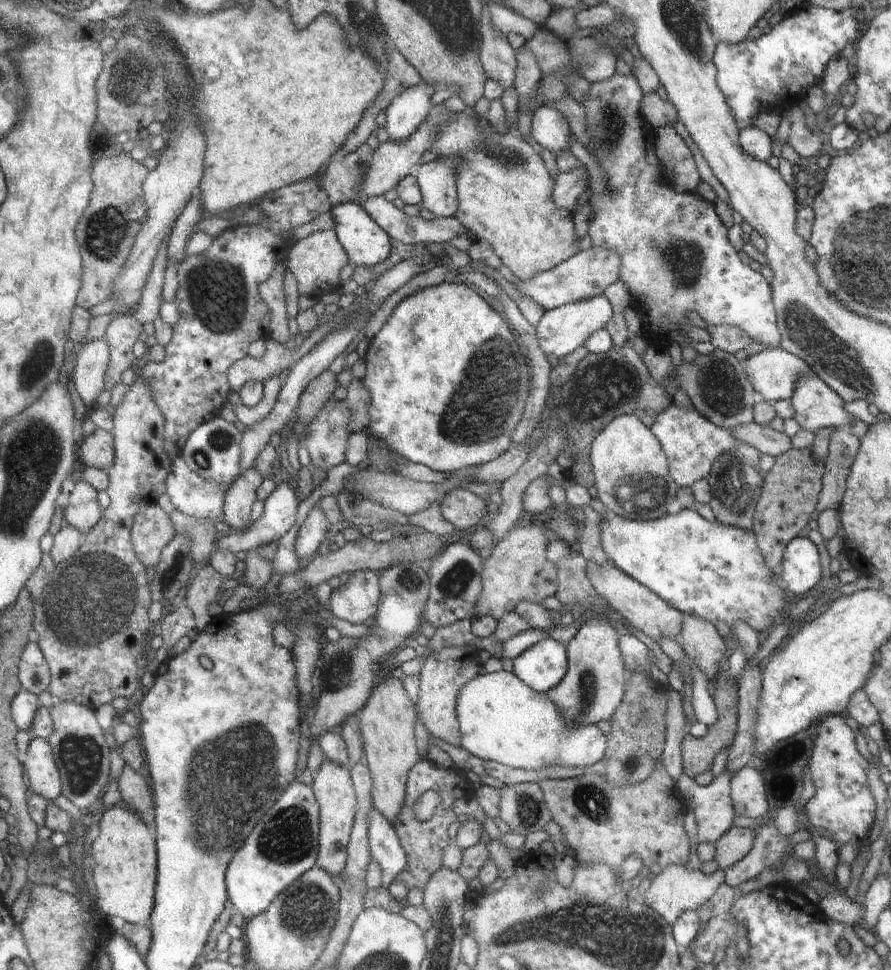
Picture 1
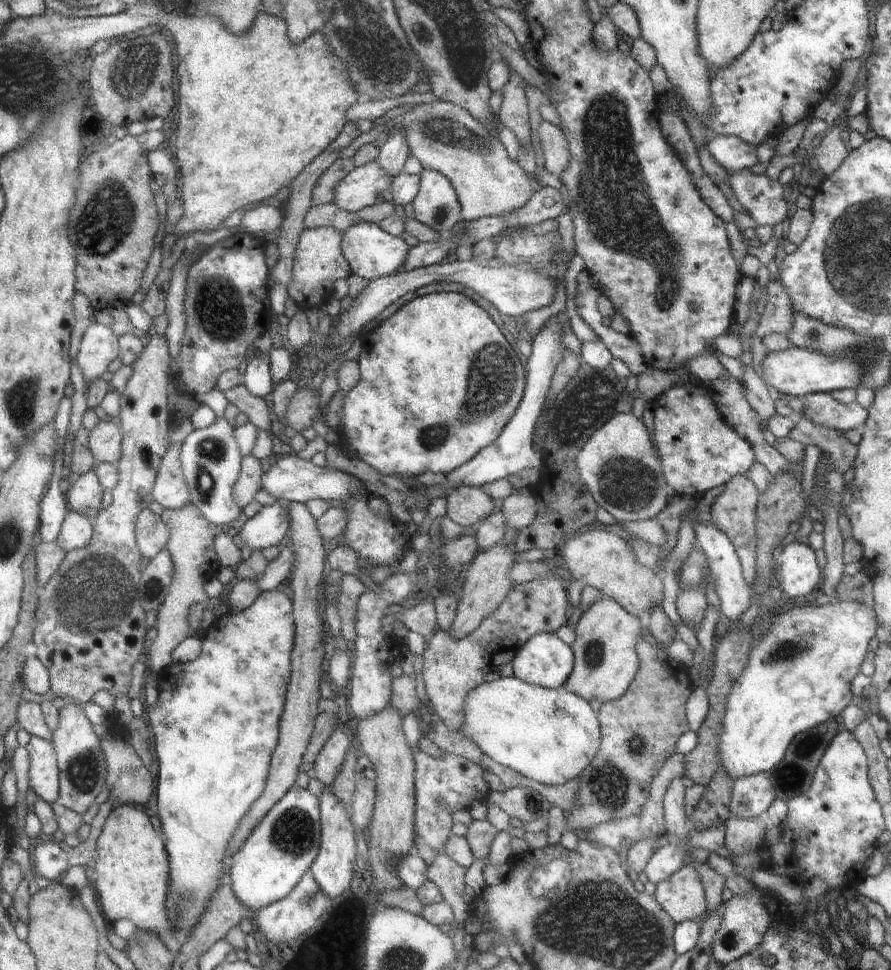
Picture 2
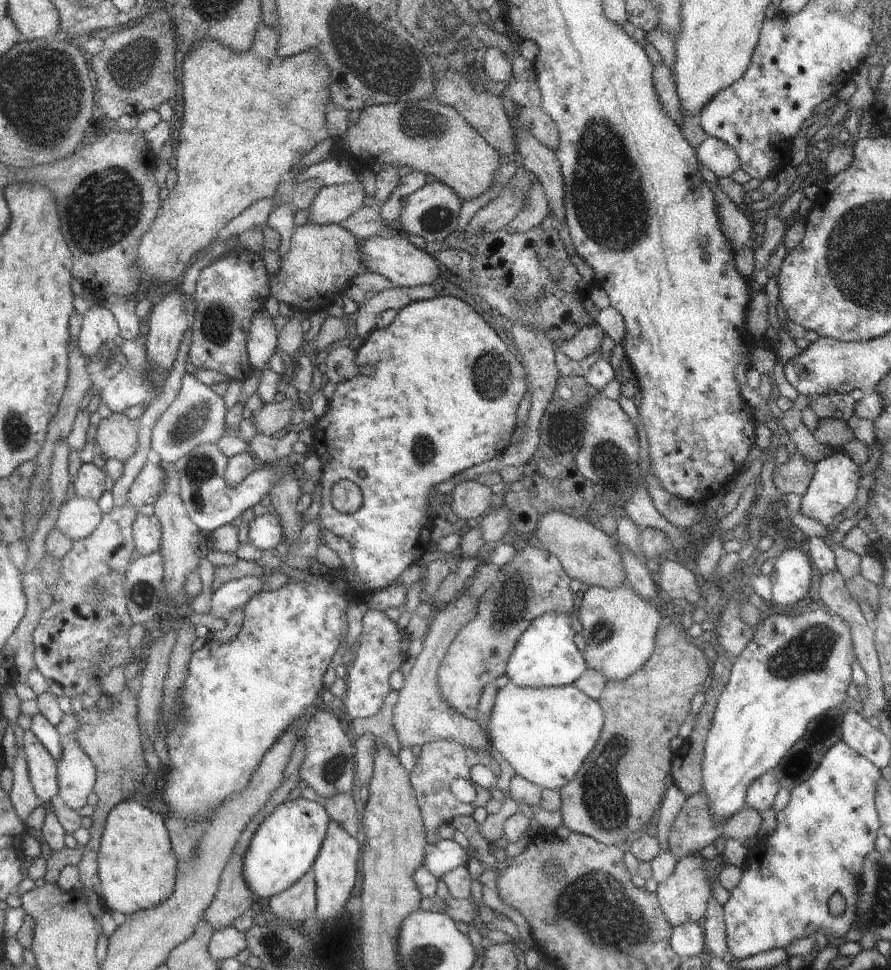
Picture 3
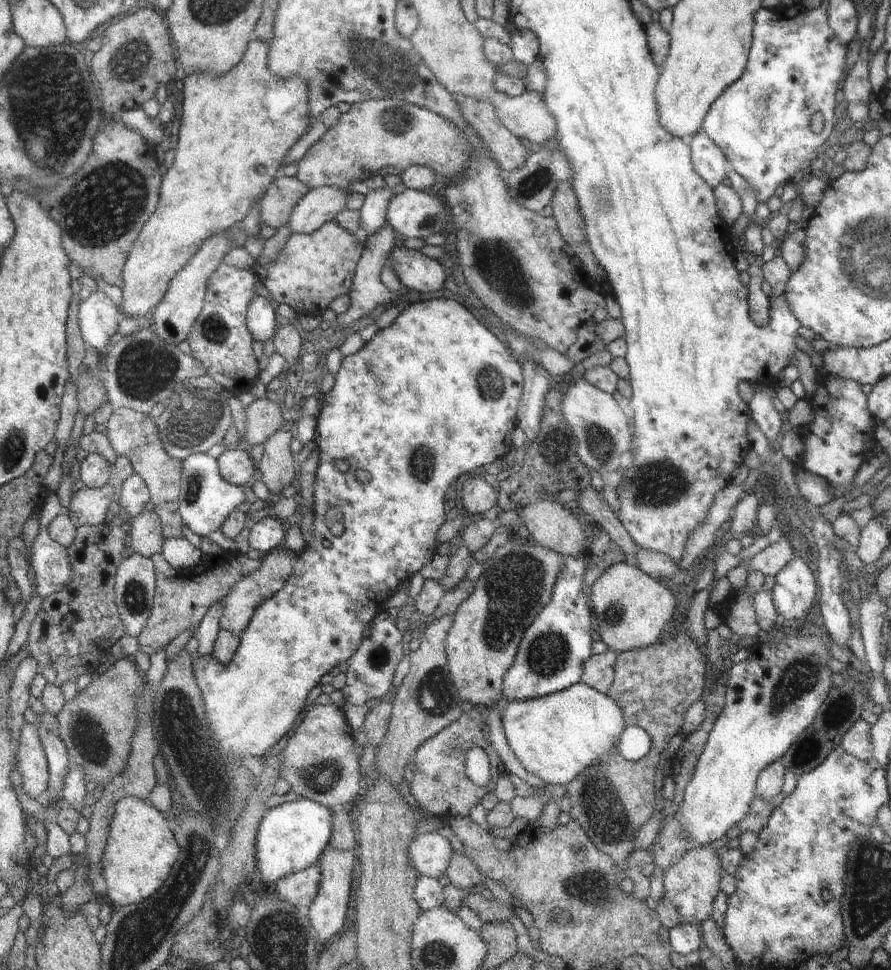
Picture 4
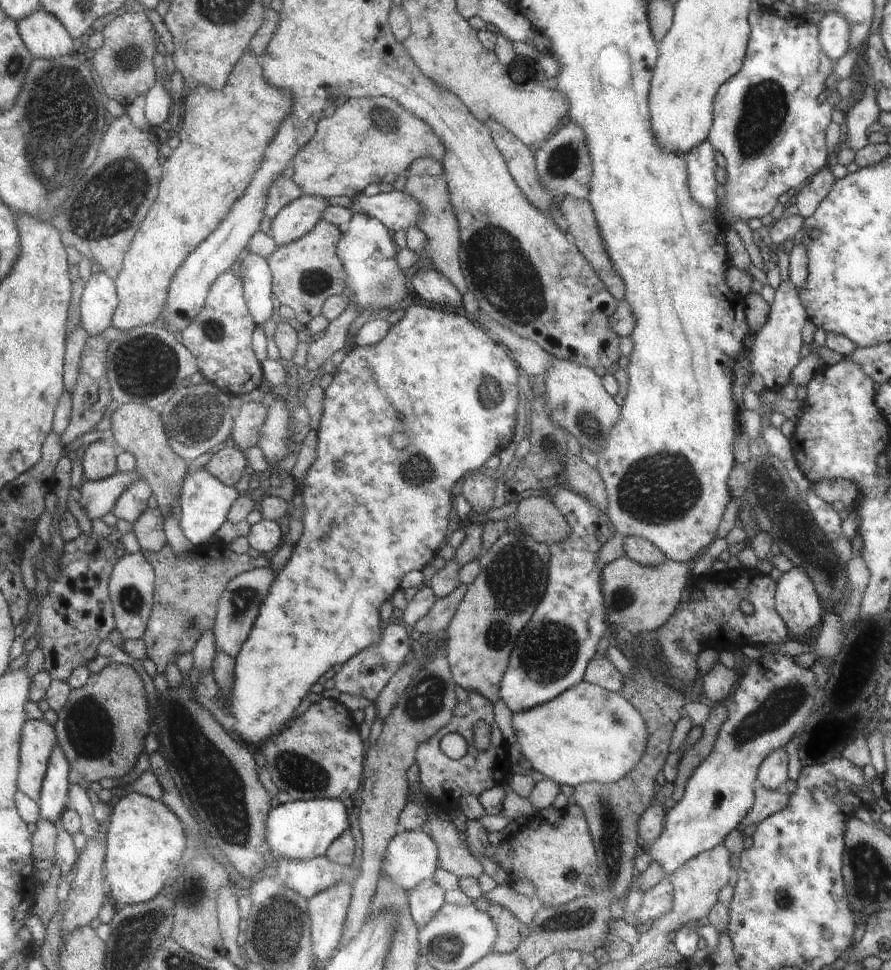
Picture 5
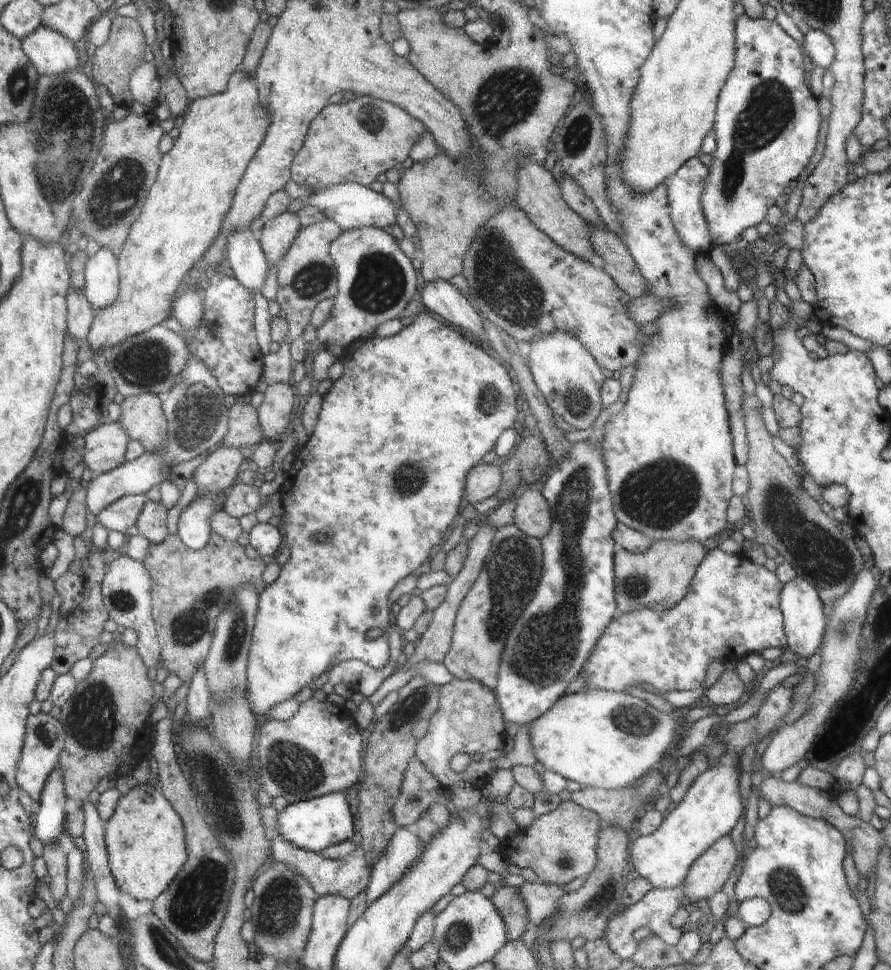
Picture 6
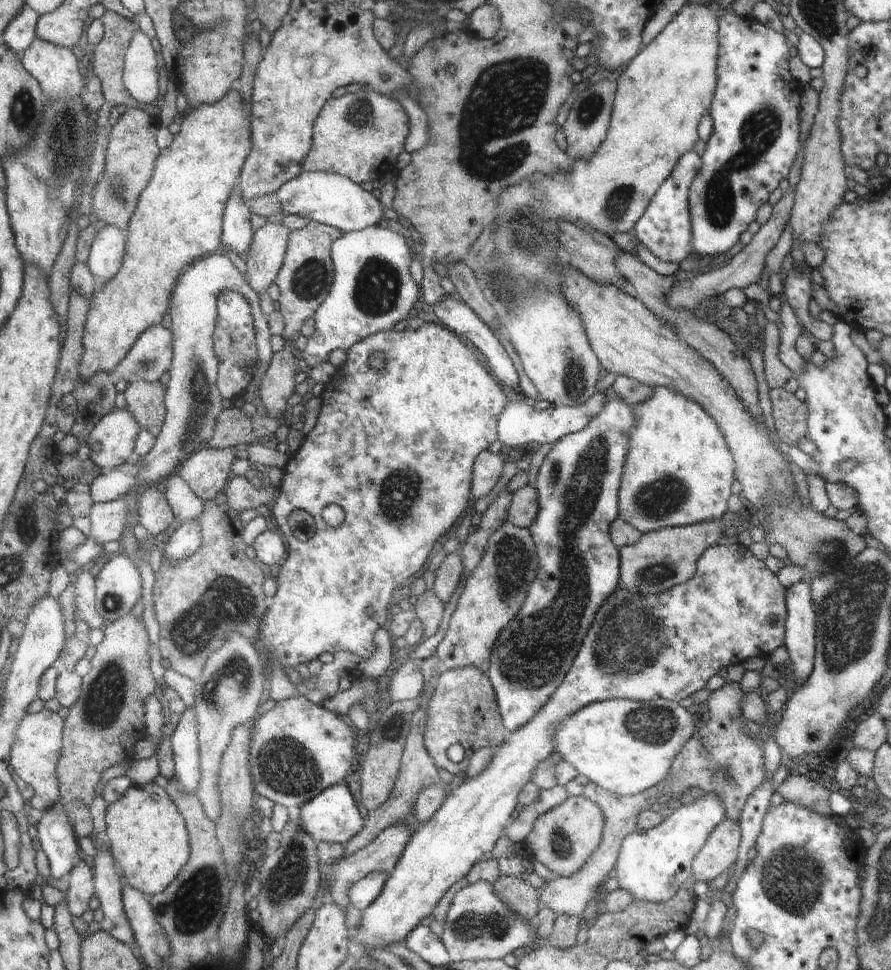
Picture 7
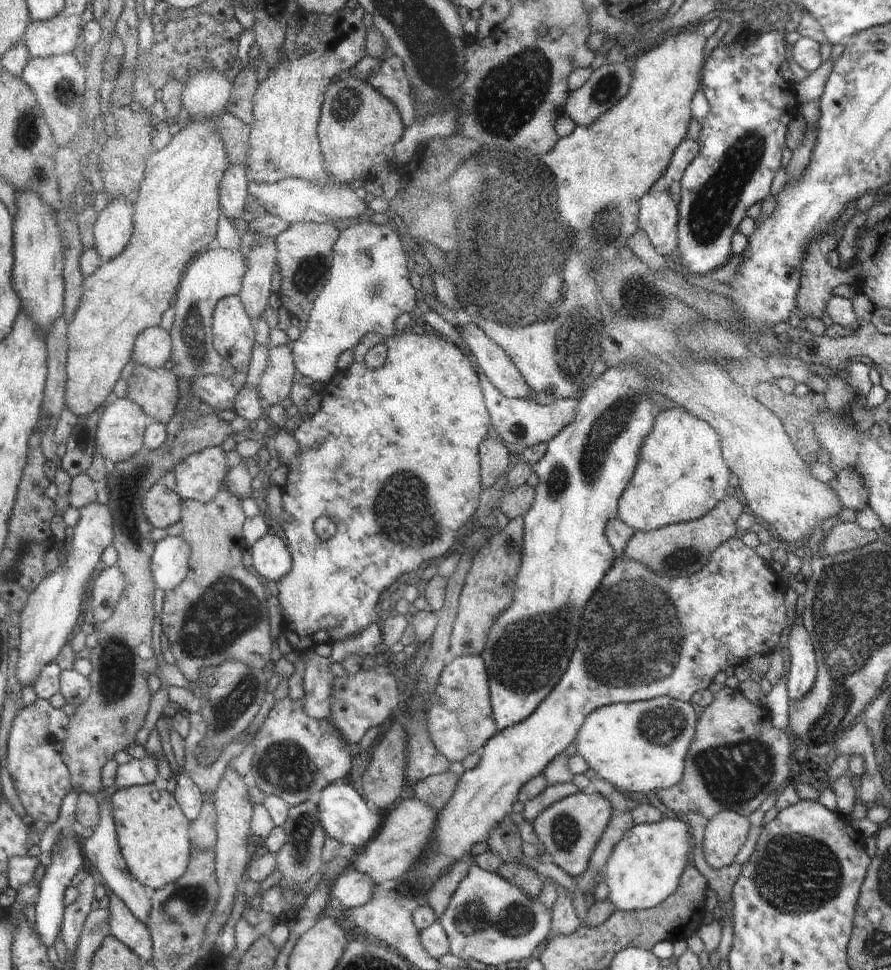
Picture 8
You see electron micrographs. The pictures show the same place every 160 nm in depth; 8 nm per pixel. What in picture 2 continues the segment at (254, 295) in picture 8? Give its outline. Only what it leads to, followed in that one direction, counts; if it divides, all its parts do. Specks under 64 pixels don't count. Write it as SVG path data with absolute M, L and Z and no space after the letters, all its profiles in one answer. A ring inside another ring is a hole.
M377 159L356 167L335 188L334 204L355 213L375 204L378 196L390 187L393 176L379 165Z

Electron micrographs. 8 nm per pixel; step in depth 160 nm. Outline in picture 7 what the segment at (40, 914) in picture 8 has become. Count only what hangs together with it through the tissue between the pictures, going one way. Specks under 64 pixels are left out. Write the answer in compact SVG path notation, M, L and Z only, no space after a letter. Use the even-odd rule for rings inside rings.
M63 801L44 814L38 822L37 835L42 849L49 857L54 879L70 874L83 857L75 826L70 824L70 813Z

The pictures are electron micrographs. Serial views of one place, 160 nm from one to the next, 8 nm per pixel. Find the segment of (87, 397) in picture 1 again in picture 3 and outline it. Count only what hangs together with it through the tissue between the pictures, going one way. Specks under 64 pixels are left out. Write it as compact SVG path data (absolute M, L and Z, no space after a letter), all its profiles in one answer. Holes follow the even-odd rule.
M90 308L83 318L79 345L90 359L98 359L102 351L107 351L107 342L120 342L120 323L108 308Z

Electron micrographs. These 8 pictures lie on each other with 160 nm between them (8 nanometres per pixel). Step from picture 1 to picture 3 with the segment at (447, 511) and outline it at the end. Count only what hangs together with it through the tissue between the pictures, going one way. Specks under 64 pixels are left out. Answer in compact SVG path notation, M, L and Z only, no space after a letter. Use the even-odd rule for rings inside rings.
M464 481L456 485L452 490L452 512L456 513L464 521L473 521L490 512L490 504L493 502L492 487L482 486L477 481Z

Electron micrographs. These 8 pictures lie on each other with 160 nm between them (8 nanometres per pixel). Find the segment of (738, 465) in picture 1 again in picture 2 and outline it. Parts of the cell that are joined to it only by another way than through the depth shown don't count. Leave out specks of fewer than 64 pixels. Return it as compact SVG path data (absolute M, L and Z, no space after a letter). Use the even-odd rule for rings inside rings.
M739 474L732 477L724 484L724 489L718 494L711 505L711 520L729 539L738 555L742 574L750 590L753 590L755 582L755 558L756 558L756 533L755 533L755 508L760 493L758 487L748 478L747 474Z

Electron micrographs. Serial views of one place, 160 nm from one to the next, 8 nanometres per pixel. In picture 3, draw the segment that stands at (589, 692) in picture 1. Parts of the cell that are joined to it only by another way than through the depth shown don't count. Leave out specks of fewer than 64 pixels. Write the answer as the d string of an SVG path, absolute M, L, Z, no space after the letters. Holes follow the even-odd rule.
M628 584L612 590L593 586L580 601L576 616L582 624L588 668L601 672L607 682L623 681L638 673L654 652L654 636L660 624L660 612L635 591L631 591Z

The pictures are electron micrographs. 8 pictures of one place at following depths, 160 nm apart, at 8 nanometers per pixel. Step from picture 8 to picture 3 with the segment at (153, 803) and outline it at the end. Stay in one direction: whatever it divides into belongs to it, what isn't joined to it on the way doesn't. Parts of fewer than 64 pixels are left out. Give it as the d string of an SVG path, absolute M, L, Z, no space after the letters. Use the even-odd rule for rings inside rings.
M135 799L120 803L111 812L99 852L99 877L100 896L113 911L128 916L155 909L173 893L178 860L166 827L156 810Z

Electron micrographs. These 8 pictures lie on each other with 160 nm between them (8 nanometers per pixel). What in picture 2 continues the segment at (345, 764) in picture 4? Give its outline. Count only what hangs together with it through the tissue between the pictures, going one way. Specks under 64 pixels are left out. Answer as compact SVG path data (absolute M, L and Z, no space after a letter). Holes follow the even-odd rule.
M338 727L315 761L316 778L324 782L326 787L334 784L335 778L342 770L347 758L346 748L348 748L348 738Z

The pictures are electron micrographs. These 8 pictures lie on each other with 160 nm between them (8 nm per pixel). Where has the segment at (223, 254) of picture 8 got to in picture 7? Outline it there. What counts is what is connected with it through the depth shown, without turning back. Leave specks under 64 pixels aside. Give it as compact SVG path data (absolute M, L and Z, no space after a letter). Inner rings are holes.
M211 254L208 258L200 259L200 262L195 262L189 266L188 270L184 271L184 276L180 278L179 284L176 285L175 294L171 300L172 333L173 344L173 359L171 360L170 379L167 384L167 420L163 422L163 428L160 429L158 442L155 444L153 451L140 460L133 460L130 463L119 466L110 471L102 471L91 484L92 498L96 503L107 503L116 499L126 498L126 495L144 494L148 488L157 486L160 482L164 482L172 473L176 472L180 465L190 457L190 454L197 450L209 446L209 441L215 433L214 422L216 416L222 413L222 398L218 394L218 370L219 360L215 355L214 350L214 332L217 328L217 298L224 291L239 291L248 298L250 306L252 306L252 314L254 314L254 328L256 328L256 344L258 344L258 370L253 374L253 379L245 388L245 394L242 395L244 402L253 402L256 400L259 393L259 384L262 382L265 370L268 368L269 362L272 360L273 352L271 345L272 334L269 329L269 324L264 316L261 307L259 294L250 286L245 276L241 274L230 261L228 256L222 254Z

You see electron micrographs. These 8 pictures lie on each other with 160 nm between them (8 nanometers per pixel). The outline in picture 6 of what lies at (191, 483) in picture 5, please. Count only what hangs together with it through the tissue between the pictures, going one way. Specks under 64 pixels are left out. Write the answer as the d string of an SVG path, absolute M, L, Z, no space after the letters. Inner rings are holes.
M226 494L198 495L183 510L178 520L177 533L189 549L200 550L208 544L213 532L210 519L223 508Z

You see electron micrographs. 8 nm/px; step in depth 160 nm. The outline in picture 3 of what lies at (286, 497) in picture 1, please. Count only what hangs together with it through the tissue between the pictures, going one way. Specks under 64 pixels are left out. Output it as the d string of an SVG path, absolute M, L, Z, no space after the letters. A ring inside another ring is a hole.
M269 510L264 515L256 517L249 524L248 540L251 545L260 550L278 552L282 547L282 540L284 540L278 516Z

